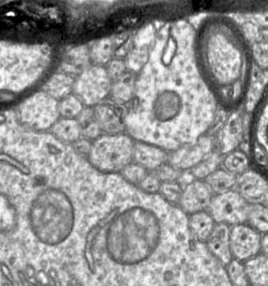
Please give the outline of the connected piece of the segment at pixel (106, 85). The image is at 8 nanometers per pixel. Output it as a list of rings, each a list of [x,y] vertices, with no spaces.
[[[91,64],[75,78],[73,94],[85,106],[94,107],[110,96],[113,80],[110,78],[106,66]]]

